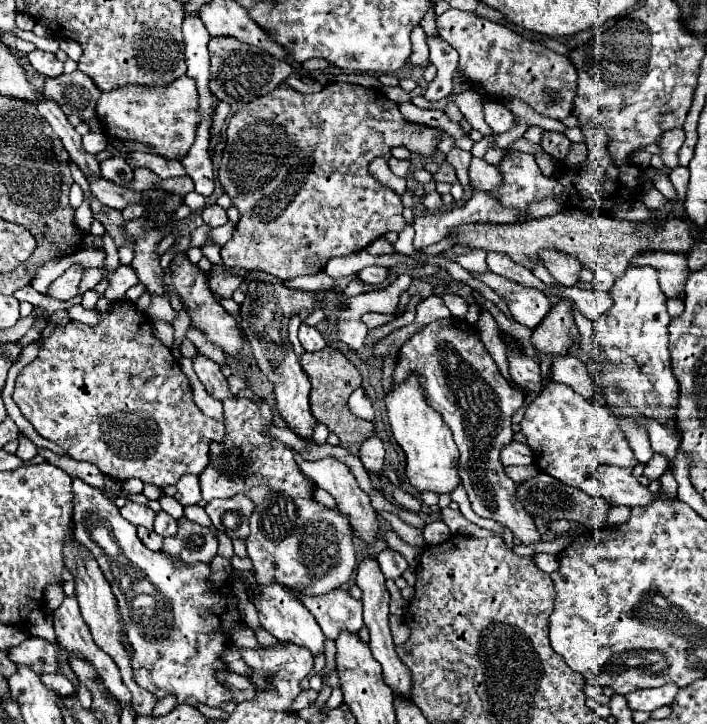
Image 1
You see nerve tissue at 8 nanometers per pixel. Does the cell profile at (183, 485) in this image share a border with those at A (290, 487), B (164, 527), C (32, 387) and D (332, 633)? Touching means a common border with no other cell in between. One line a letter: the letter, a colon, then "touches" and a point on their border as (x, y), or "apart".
A: touches (200, 487)
B: apart
C: touches (185, 475)
D: apart

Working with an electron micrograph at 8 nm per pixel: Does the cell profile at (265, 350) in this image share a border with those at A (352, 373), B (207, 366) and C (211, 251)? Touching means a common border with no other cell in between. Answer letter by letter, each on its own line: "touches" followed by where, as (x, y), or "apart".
A: touches (309, 391)
B: apart
C: apart

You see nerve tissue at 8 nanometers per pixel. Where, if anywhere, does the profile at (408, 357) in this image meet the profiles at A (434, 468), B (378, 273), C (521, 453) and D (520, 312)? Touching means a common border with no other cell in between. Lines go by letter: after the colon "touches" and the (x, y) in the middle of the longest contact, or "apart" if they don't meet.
A: touches (439, 414)
B: apart
C: touches (500, 454)
D: apart

